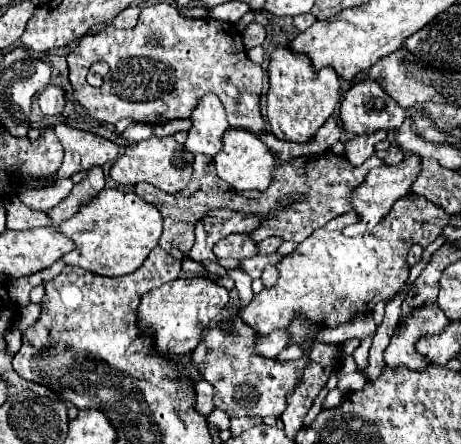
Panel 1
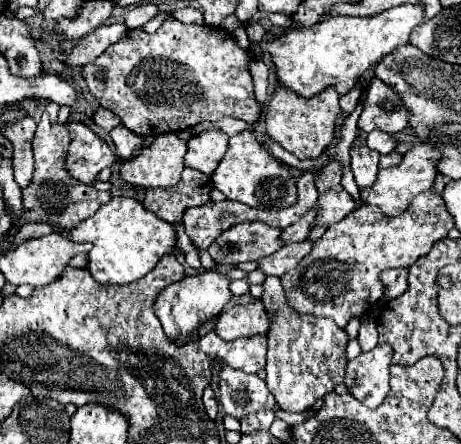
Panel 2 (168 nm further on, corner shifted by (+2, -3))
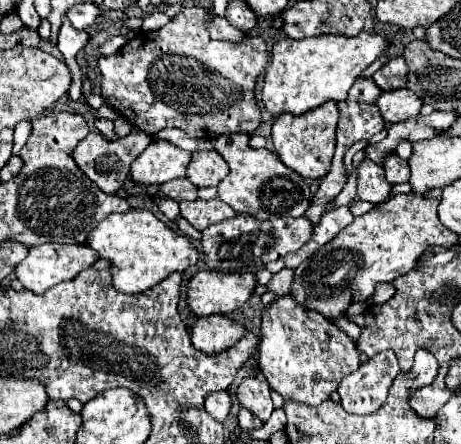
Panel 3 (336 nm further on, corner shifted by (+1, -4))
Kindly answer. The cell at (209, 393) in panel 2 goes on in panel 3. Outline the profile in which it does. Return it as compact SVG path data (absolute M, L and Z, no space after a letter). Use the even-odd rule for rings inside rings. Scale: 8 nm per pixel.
M227 391L211 393L211 395L205 399L205 409L207 409L207 413L209 413L215 421L223 423L225 417L229 415L231 403L233 403L233 401L231 401L231 395L229 395Z

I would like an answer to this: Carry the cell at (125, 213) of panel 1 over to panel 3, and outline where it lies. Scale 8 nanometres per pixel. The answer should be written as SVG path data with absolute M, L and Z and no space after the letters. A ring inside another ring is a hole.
M131 209L129 213L109 215L89 233L87 243L103 259L111 261L113 285L121 293L143 293L167 279L171 273L183 273L199 259L199 251L185 235L169 229L147 209Z

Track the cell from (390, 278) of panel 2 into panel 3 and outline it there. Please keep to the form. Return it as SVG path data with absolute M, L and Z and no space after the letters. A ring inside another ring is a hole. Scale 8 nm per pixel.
M381 283L381 285L377 285L375 293L371 295L371 303L385 303L389 297L393 297L393 285Z

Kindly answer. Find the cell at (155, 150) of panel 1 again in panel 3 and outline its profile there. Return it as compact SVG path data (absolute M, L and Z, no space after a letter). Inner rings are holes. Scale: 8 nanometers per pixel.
M153 141L131 165L133 181L143 185L161 185L185 177L191 153L169 141Z

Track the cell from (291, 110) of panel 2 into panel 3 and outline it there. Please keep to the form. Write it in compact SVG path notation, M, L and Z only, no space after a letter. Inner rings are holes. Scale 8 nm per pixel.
M327 101L321 109L313 109L313 113L303 113L301 117L293 117L287 113L285 117L277 117L273 123L273 147L277 157L289 169L297 171L305 179L323 179L331 169L331 159L335 151L335 125L337 125L337 107L335 101Z

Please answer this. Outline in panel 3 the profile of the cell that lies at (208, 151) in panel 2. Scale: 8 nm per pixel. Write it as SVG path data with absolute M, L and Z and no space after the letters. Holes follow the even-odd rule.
M195 151L187 167L187 177L195 187L215 187L227 173L229 167L217 151Z

